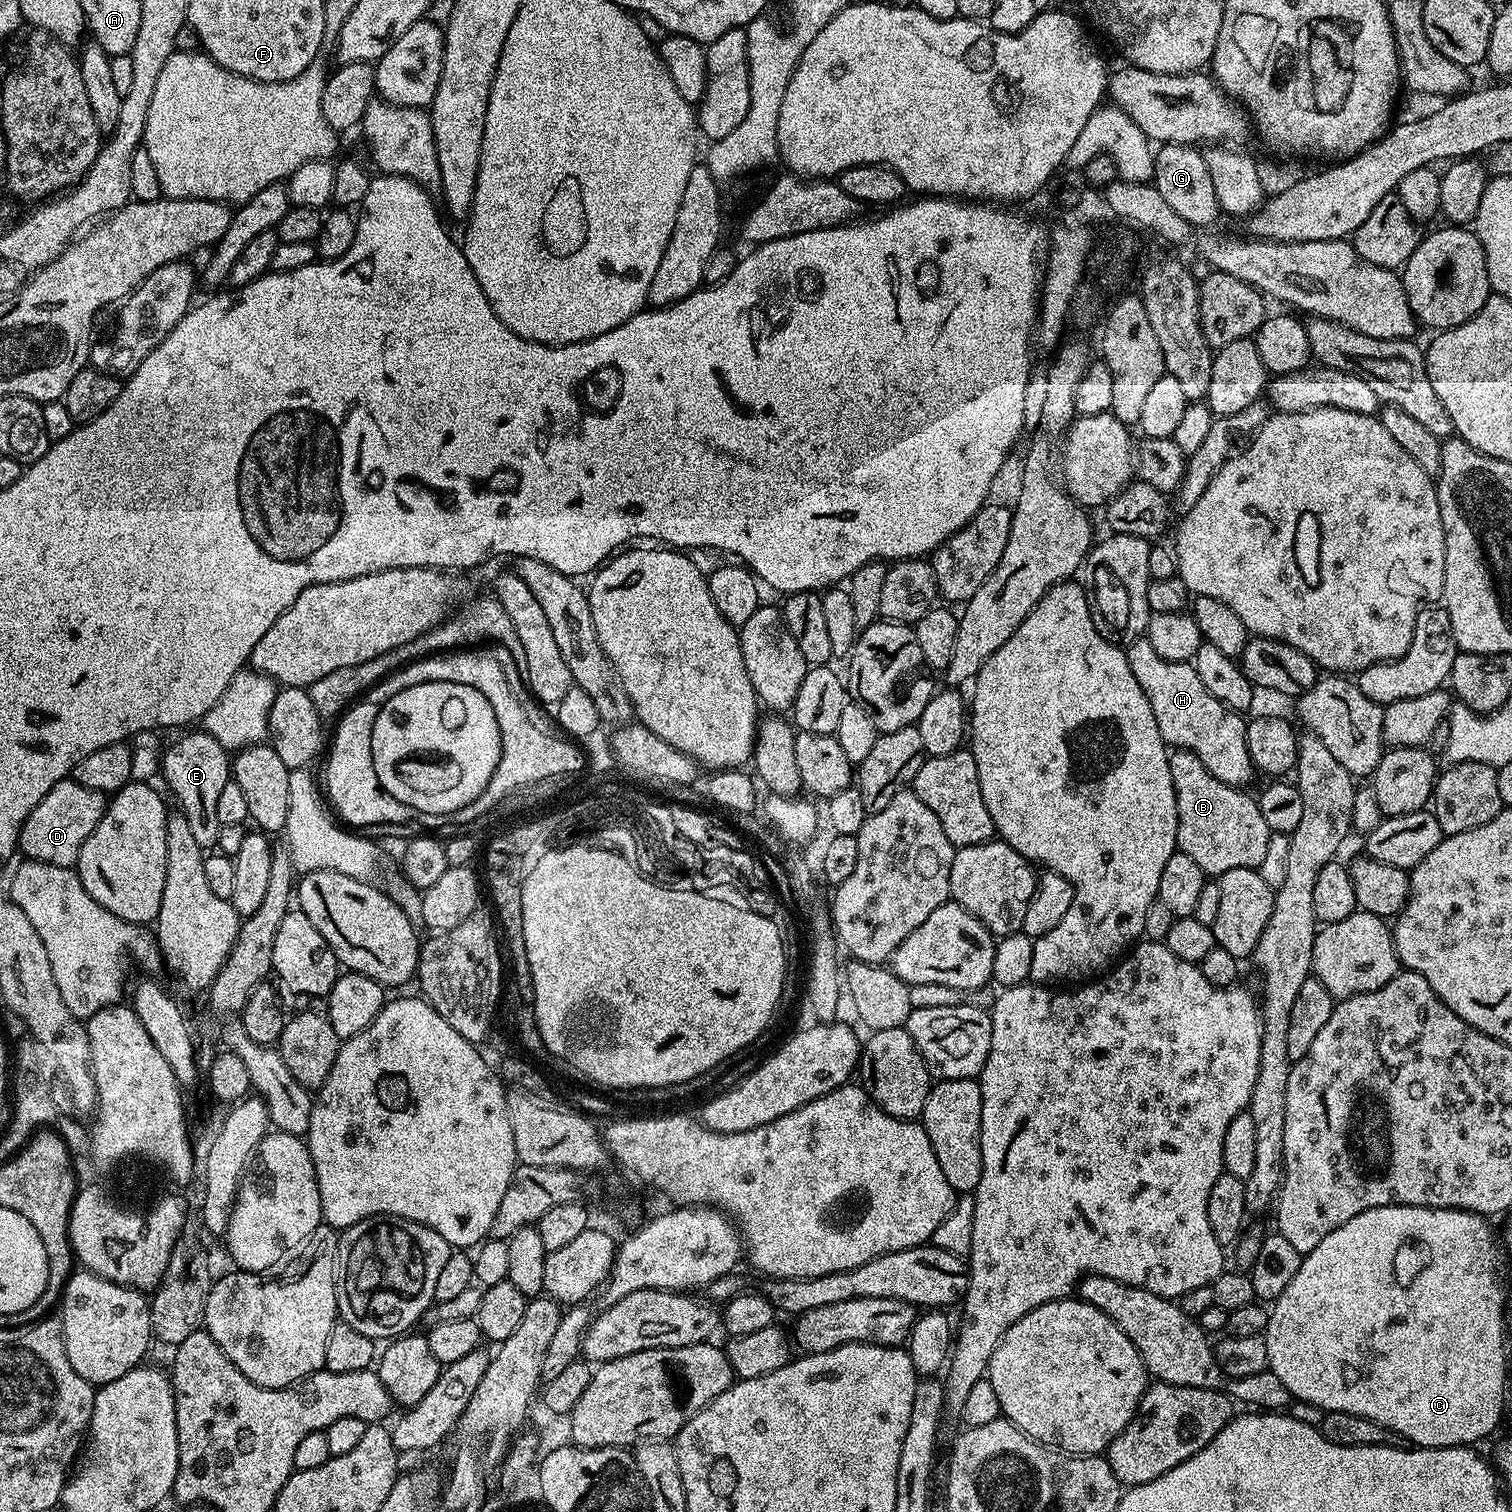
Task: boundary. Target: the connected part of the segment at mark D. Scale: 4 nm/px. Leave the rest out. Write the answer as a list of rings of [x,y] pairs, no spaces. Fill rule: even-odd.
[[[71,778],[58,782],[50,794],[46,794],[46,798],[42,798],[42,802],[30,810],[20,831],[19,851],[24,851],[23,855],[29,860],[75,868],[82,854],[82,846],[86,838],[94,834],[94,826],[98,826],[105,807],[105,793],[86,790],[86,786]]]

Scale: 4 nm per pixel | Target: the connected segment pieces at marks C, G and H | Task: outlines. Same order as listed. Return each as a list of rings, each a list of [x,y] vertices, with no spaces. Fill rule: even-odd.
[[[1391,1204],[1390,1206],[1378,1206],[1377,1208],[1367,1208],[1362,1214],[1350,1218],[1338,1230],[1326,1234],[1314,1250],[1310,1250],[1304,1256],[1302,1266],[1298,1266],[1298,1274],[1294,1274],[1294,1279],[1290,1281],[1290,1286],[1282,1290],[1282,1294],[1271,1305],[1268,1313],[1268,1328],[1264,1331],[1264,1345],[1268,1355],[1267,1371],[1278,1374],[1278,1379],[1282,1381],[1282,1386],[1286,1386],[1289,1397],[1293,1401],[1301,1400],[1304,1404],[1313,1404],[1320,1408],[1321,1413],[1345,1412],[1346,1414],[1358,1414],[1362,1418],[1370,1418],[1370,1422],[1378,1422],[1383,1428],[1394,1430],[1398,1434],[1405,1436],[1409,1445],[1418,1448],[1462,1448],[1465,1446],[1479,1445],[1479,1440],[1484,1440],[1496,1427],[1502,1424],[1502,1417],[1505,1415],[1506,1404],[1504,1404],[1504,1383],[1508,1380],[1508,1352],[1504,1349],[1504,1255],[1505,1249],[1501,1241],[1492,1233],[1492,1228],[1487,1219],[1479,1216],[1477,1212],[1463,1212],[1457,1208],[1423,1208],[1422,1206],[1406,1206],[1405,1204]]]
[[[1162,144],[1155,149],[1152,161],[1152,180],[1166,206],[1178,214],[1187,224],[1212,224],[1221,215],[1218,198],[1214,194],[1214,182],[1210,170],[1206,170],[1204,153],[1190,144]]]
[[[1146,638],[1131,641],[1126,651],[1130,670],[1134,670],[1134,678],[1138,678],[1138,686],[1142,686],[1150,702],[1150,710],[1154,710],[1154,722],[1158,722],[1158,734],[1162,734],[1165,744],[1194,753],[1214,778],[1235,788],[1248,786],[1254,777],[1254,769],[1250,750],[1246,750],[1248,725],[1245,717],[1218,702],[1218,698],[1202,686],[1202,678],[1198,678],[1191,663],[1158,658],[1158,654],[1154,654],[1154,646],[1150,646]]]

